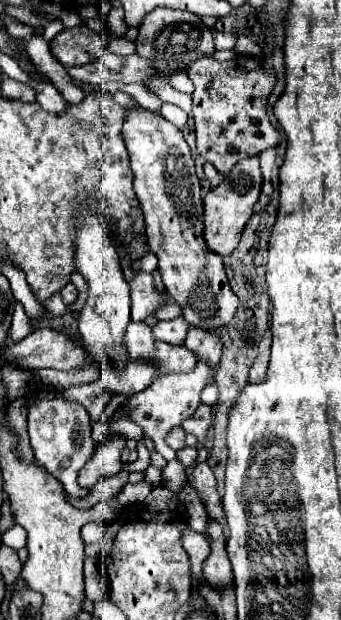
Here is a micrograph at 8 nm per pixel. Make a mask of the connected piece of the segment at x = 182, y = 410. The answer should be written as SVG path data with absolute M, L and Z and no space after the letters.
M197 363L191 373L171 373L171 375L167 375L167 377L157 377L145 391L131 395L131 397L127 399L127 403L123 405L125 415L127 415L133 423L137 423L137 425L143 429L145 435L149 435L149 437L153 439L157 451L167 459L167 465L165 465L165 469L163 469L163 481L165 481L167 489L171 489L173 493L179 493L179 491L185 487L187 477L185 477L185 467L183 467L181 461L177 459L175 451L165 443L165 435L167 435L173 427L181 425L187 417L191 417L191 415L195 413L195 409L197 409L199 403L201 403L201 401L199 401L201 391L203 391L203 387L209 383L207 377L209 377L207 365Z

